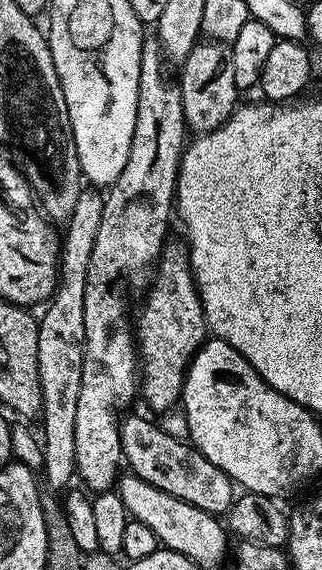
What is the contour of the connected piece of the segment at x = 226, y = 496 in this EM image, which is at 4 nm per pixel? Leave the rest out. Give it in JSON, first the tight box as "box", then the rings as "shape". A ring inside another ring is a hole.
{"box":[120,415,236,517],"shape":[[[123,415],[120,420],[120,442],[122,458],[133,475],[144,478],[161,492],[172,494],[192,506],[221,517],[229,512],[236,499],[236,485],[220,466],[212,466],[200,450],[191,446],[183,437],[173,436],[157,423],[142,416]]]}

